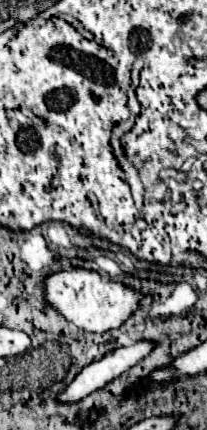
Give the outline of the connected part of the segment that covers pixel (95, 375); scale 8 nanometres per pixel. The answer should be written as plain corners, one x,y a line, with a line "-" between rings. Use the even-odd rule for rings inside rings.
136,342
132,346
116,348
114,352
106,354
104,358
92,362
60,394
60,400
62,402
78,402
84,396
92,394
94,390
106,386
108,382
118,378
122,372
126,372
128,368
138,364
152,350
152,346
154,346
152,342

